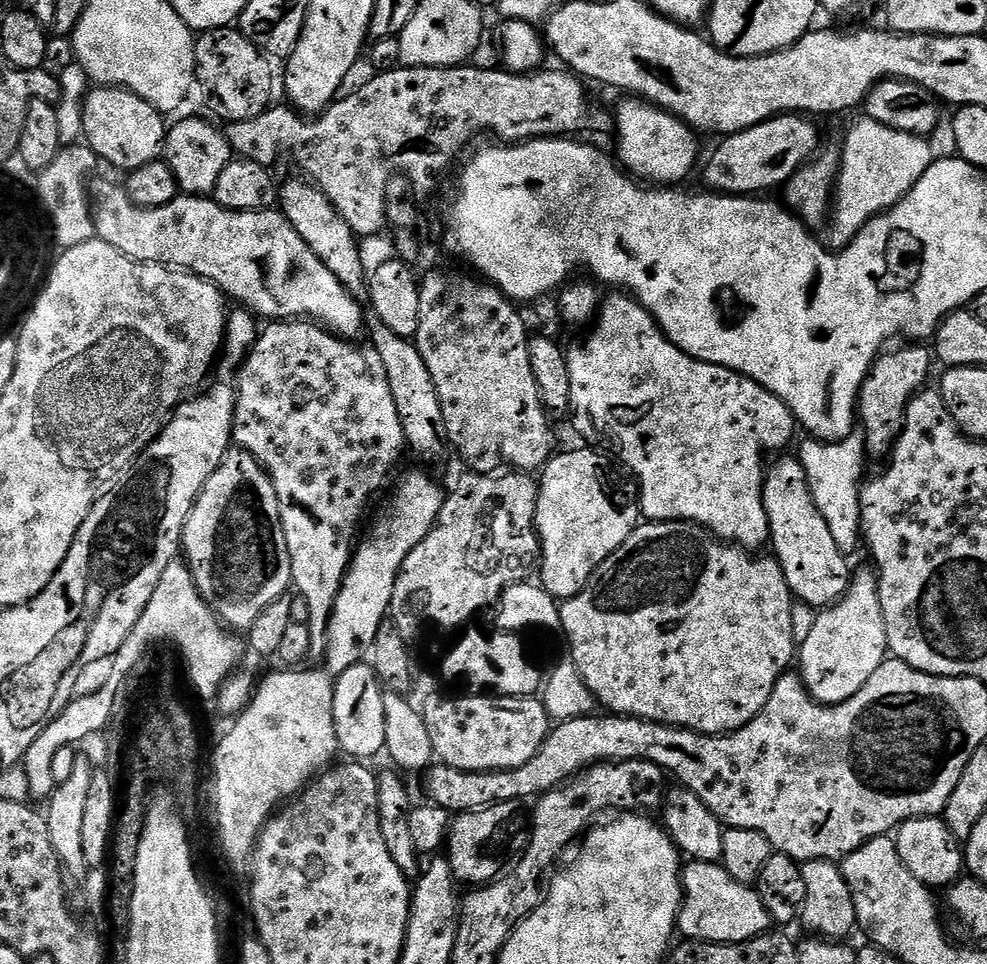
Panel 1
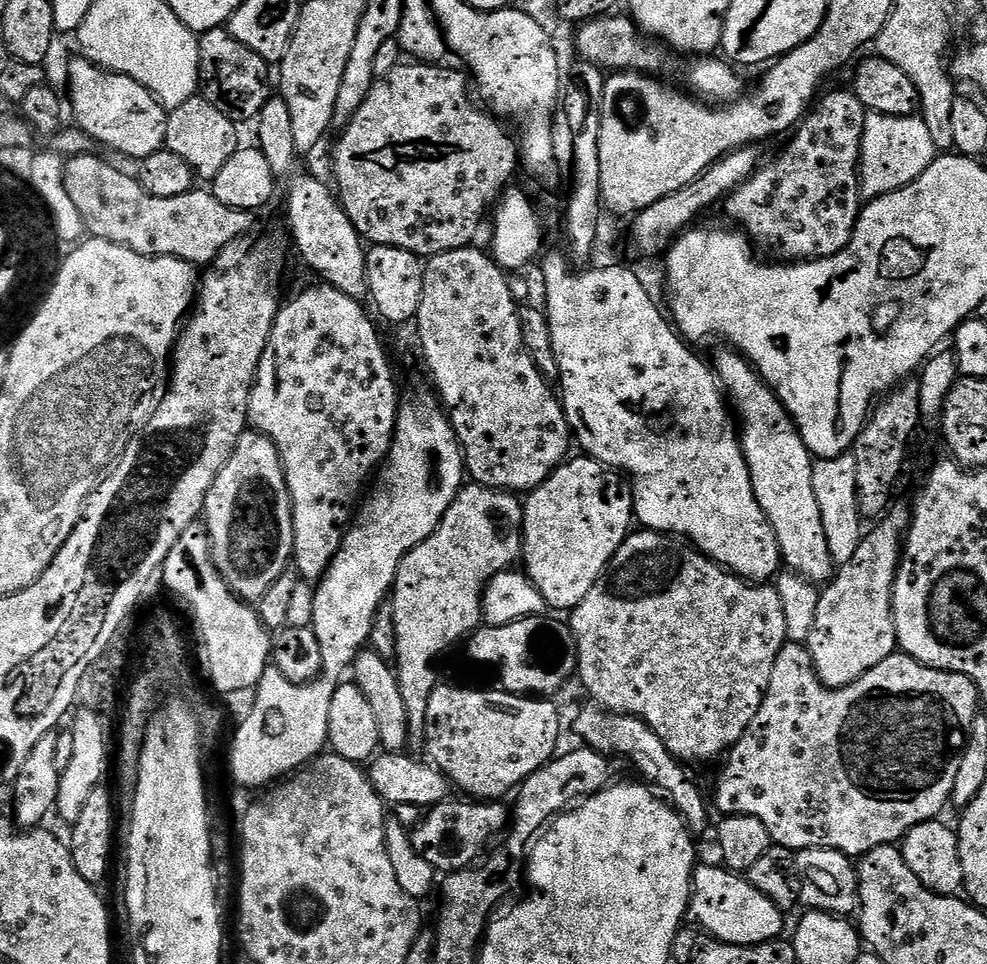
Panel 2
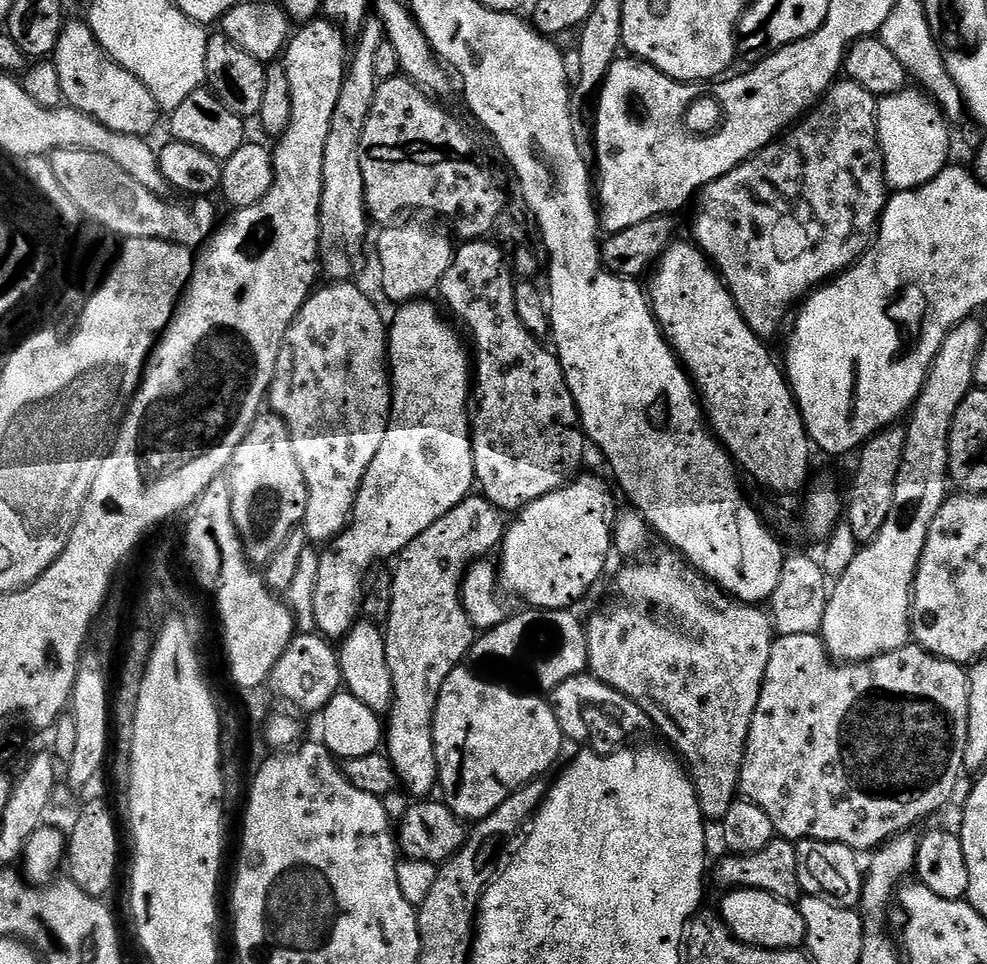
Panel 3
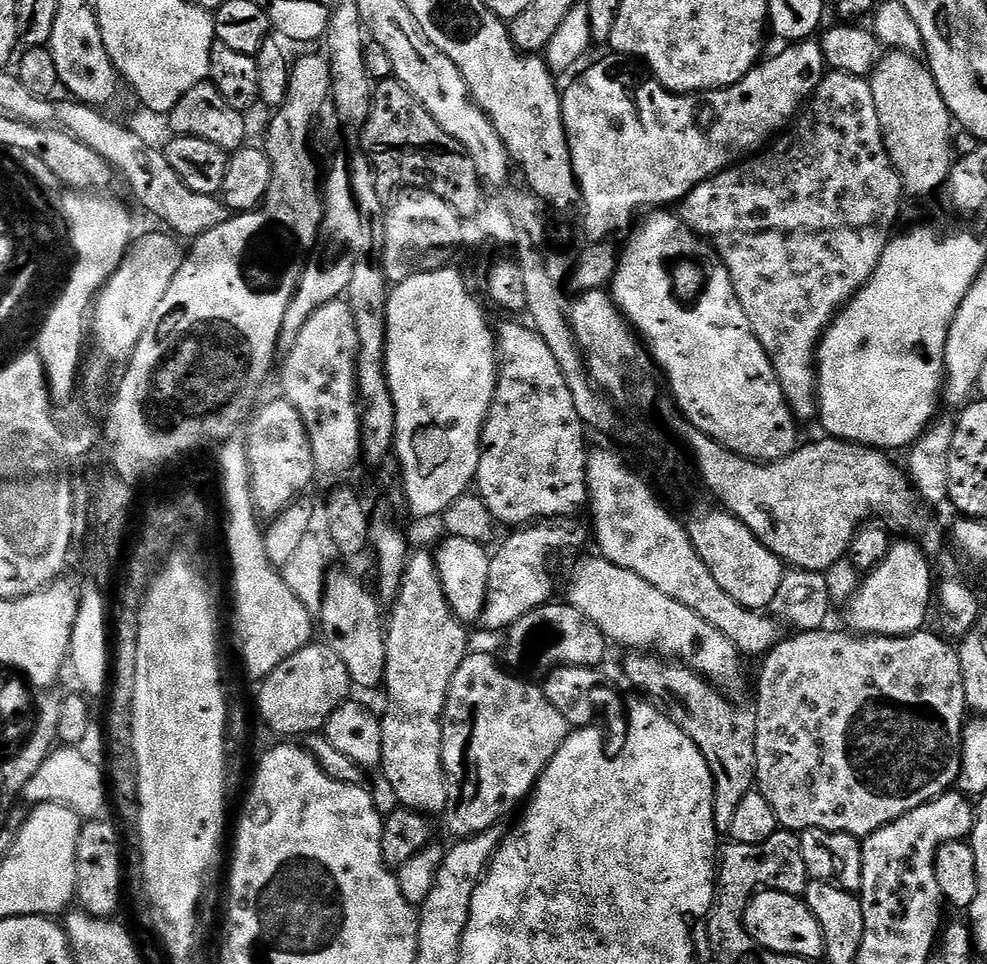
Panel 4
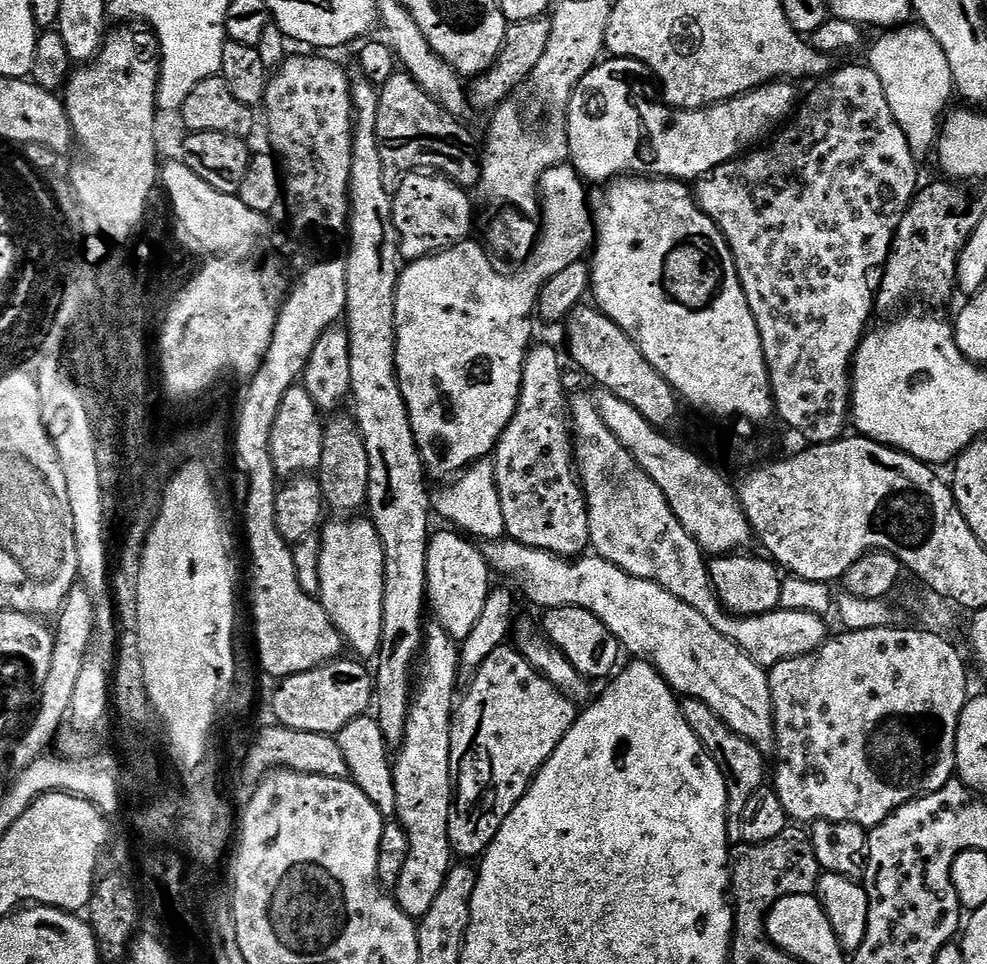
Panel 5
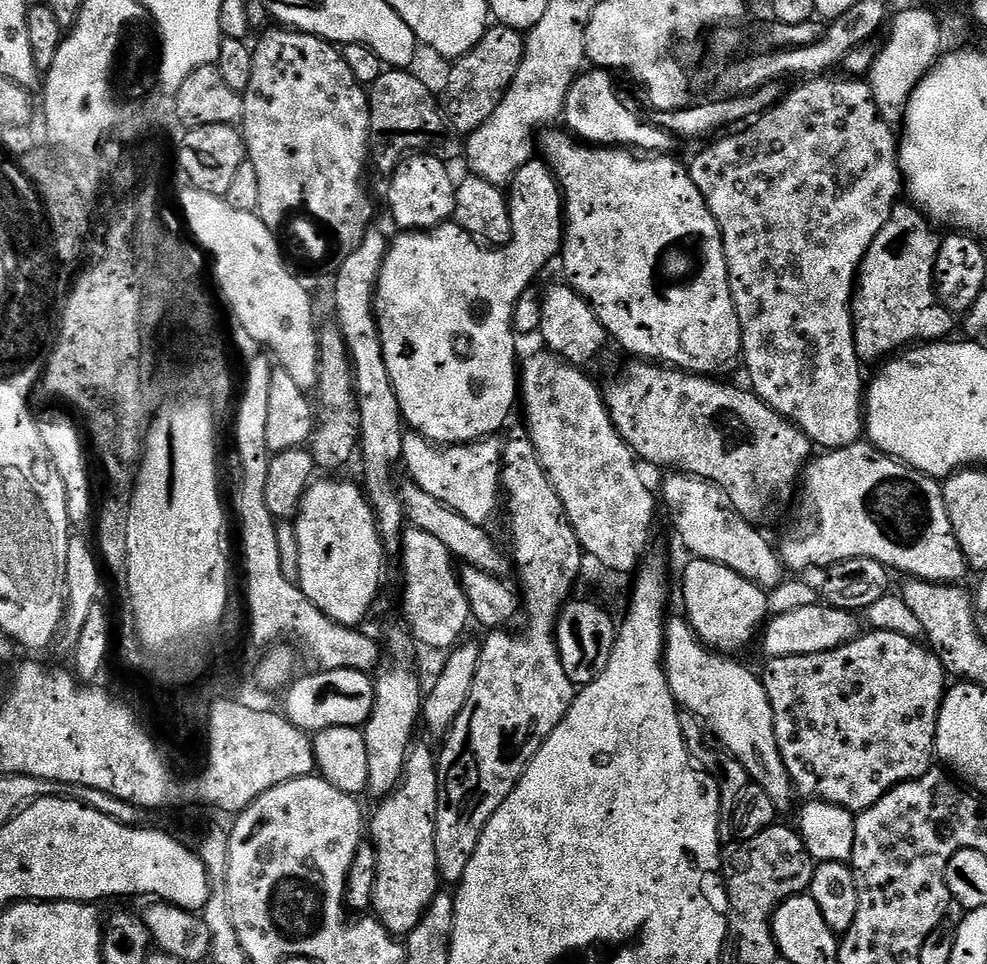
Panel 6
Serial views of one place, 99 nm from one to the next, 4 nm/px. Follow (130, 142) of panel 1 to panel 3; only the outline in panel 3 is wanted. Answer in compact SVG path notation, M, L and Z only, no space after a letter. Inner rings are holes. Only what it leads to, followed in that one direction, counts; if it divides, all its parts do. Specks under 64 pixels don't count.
M69 19L65 23L56 43L54 63L67 107L82 110L82 114L90 114L90 118L98 118L102 126L110 126L110 130L118 130L118 134L144 138L149 135L147 132L155 130L158 109L154 94L150 94L134 74L109 58L98 38L94 38L92 27L83 19Z

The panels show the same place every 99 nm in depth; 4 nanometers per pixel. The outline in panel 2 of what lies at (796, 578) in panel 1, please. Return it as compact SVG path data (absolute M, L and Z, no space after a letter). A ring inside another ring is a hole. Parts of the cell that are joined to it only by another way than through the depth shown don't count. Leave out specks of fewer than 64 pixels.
M724 346L714 360L714 371L720 377L720 383L735 415L738 417L740 444L744 447L744 457L750 470L750 482L754 486L754 498L762 506L762 514L770 522L778 538L780 559L791 571L804 576L812 584L824 586L834 575L834 565L830 558L830 545L826 542L826 529L822 526L822 510L818 510L818 498L814 498L814 474L812 466L814 457L809 452L806 442L802 442L800 431L792 421L792 416L772 387L760 379L760 373L748 362L747 356L740 355L735 348Z

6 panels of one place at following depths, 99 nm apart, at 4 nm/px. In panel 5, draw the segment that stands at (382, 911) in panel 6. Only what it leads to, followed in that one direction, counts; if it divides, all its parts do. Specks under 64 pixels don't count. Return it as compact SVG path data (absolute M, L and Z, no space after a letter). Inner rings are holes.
M429 624L429 628L427 625L422 632L422 663L410 692L404 736L398 745L400 753L395 754L392 764L394 816L408 839L408 853L394 885L394 899L396 905L413 918L422 917L426 910L430 910L454 860L454 853L448 845L448 815L454 787L448 759L460 650L457 641L439 624Z

